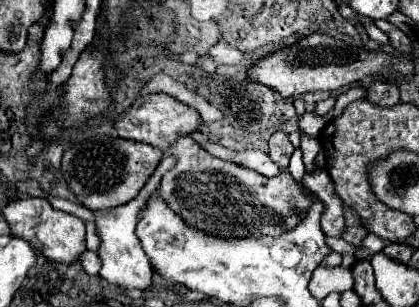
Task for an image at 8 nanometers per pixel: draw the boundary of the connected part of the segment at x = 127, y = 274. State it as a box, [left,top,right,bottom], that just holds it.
[95,156,175,291]

